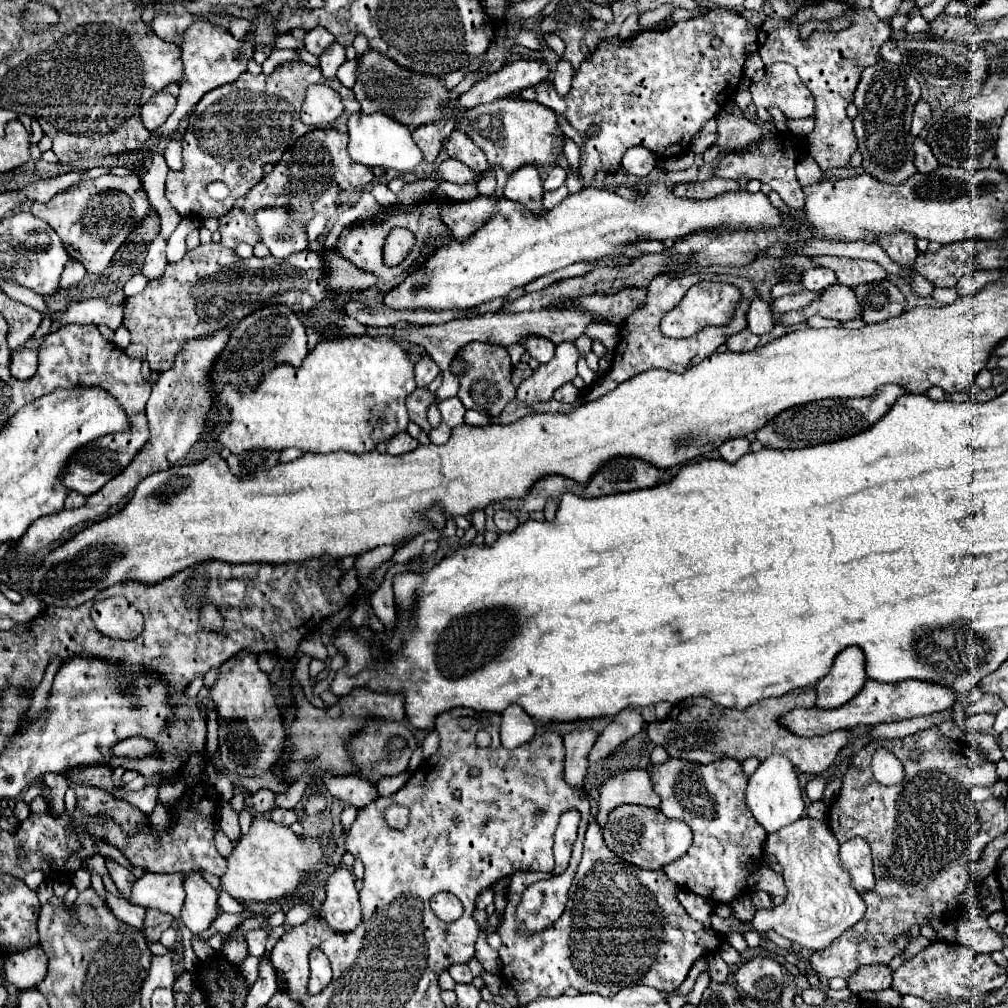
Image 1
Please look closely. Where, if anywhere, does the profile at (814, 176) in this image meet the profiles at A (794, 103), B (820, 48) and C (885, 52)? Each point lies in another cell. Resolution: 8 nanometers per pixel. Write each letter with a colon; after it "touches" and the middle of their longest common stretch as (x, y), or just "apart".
A: apart
B: touches (816, 162)
C: apart

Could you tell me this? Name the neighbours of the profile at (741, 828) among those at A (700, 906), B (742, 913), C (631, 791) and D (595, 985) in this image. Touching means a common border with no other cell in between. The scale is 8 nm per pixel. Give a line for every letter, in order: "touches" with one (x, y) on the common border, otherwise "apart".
A: touches (698, 895)
B: touches (738, 896)
C: touches (653, 787)
D: touches (670, 879)

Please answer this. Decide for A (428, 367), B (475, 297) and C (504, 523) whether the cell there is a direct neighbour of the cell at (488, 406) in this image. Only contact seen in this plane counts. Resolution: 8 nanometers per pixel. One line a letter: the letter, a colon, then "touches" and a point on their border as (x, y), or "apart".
A: apart
B: apart
C: apart

